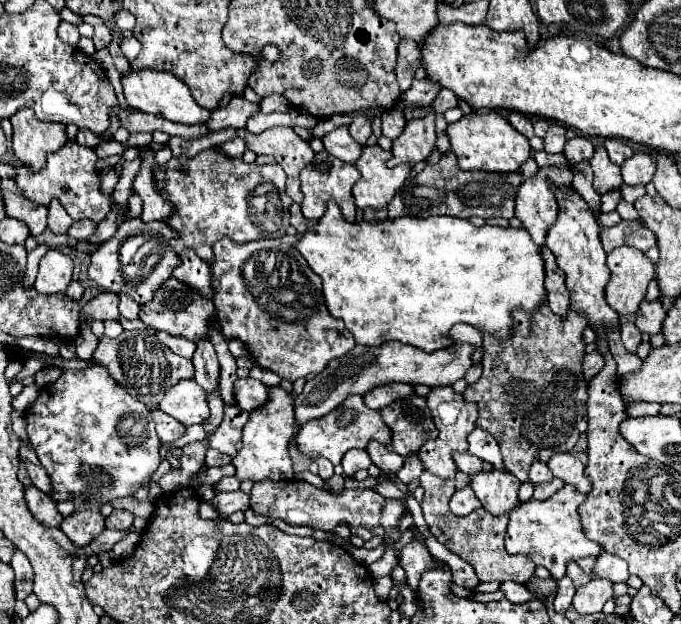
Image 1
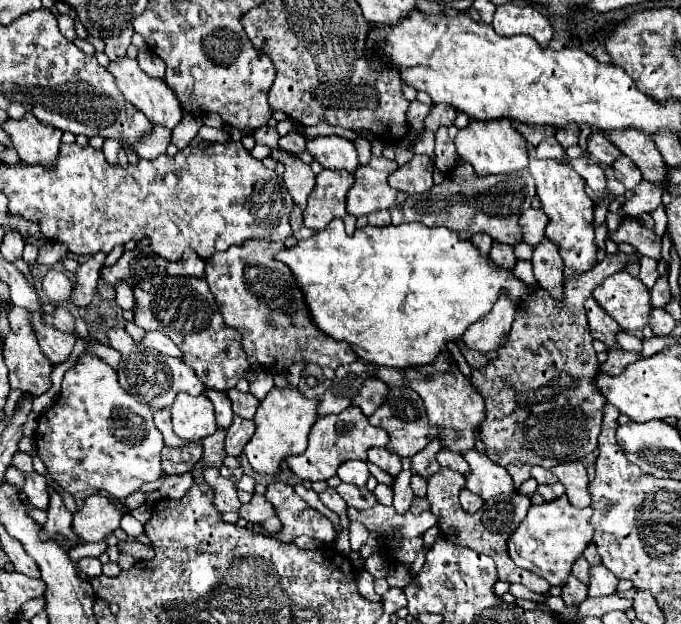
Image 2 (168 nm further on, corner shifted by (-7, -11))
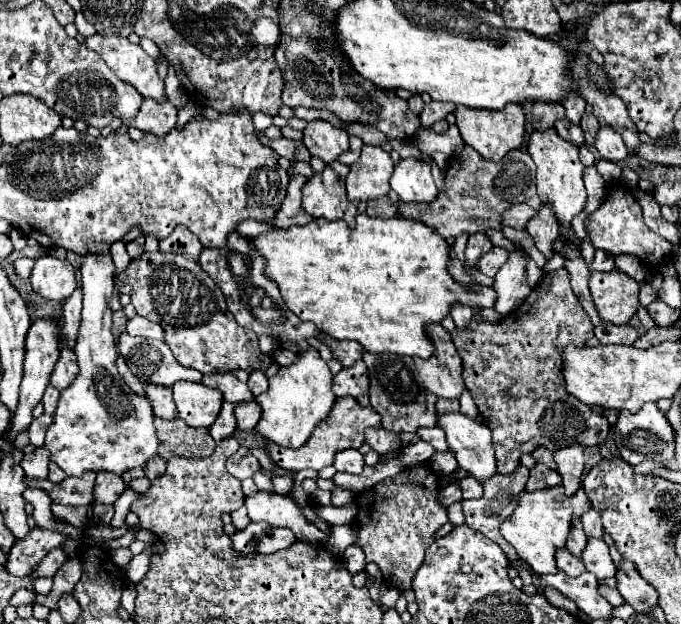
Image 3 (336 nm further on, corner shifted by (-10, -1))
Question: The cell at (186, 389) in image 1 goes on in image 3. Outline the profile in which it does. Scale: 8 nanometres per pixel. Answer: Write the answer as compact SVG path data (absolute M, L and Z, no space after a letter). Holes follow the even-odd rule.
M179 381L171 391L179 417L193 427L211 427L225 401L217 389L207 389L203 383Z

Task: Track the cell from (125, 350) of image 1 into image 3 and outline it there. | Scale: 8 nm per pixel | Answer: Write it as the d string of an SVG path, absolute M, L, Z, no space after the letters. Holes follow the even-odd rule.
M123 333L119 353L125 357L133 375L137 375L143 383L153 381L157 385L171 387L177 381L199 383L203 377L199 371L179 365L163 341L147 341Z

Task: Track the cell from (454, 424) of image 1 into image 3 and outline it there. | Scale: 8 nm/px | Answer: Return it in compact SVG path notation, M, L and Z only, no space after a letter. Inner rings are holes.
M429 323L427 335L435 345L435 351L429 359L413 357L415 367L419 369L419 377L429 393L437 397L459 399L461 393L465 391L463 379L461 379L463 365L451 341L451 335L441 327L441 323Z

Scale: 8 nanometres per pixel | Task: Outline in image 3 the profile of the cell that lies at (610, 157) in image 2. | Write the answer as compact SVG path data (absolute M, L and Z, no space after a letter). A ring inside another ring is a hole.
M585 113L585 115L581 117L581 129L583 129L583 135L585 135L585 143L587 143L587 147L591 147L591 149L593 149L595 133L599 131L599 123L595 121L595 115Z

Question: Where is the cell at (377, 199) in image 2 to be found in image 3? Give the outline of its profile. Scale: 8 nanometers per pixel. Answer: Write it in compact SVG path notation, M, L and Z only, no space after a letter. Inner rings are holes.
M363 145L361 157L349 167L345 179L349 201L379 199L389 193L389 177L393 173L393 161L383 147Z

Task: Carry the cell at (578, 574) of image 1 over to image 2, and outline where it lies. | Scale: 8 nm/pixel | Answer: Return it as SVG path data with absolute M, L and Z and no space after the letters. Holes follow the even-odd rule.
M580 557L576 563L574 563L574 567L572 567L572 575L576 577L576 579L580 579L582 583L586 583L588 585L588 575L590 575L590 565L588 565L588 561L584 559L584 557Z

